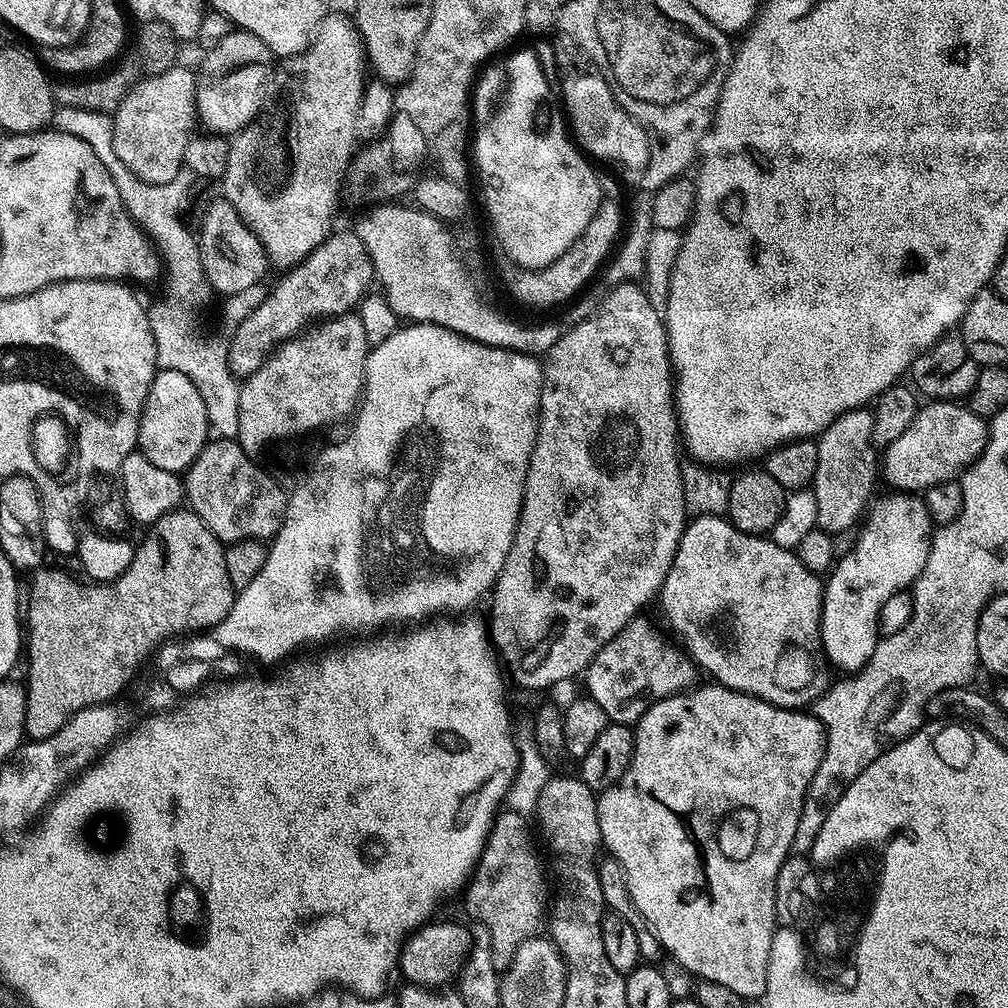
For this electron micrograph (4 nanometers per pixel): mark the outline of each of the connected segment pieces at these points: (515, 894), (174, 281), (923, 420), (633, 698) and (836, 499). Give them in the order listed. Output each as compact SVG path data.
M504 810L497 815L488 831L488 840L484 844L480 861L463 893L469 914L477 920L475 923L479 927L485 928L490 934L490 950L498 970L510 966L518 946L541 931L546 916L546 872L541 857L540 860L536 857L536 848L532 845L534 832L530 824L528 829L528 824L529 821L517 812Z
M57 107L53 111L51 123L55 131L69 132L78 138L82 138L98 154L98 162L106 166L110 178L114 178L114 186L118 186L118 194L122 198L125 210L131 214L132 221L137 228L150 241L159 263L162 265L162 278L164 274L164 297L150 304L148 308L148 321L150 330L154 334L156 343L156 362L160 368L166 370L178 370L178 374L186 374L194 386L198 386L198 394L202 394L202 402L206 402L206 414L208 415L209 425L224 424L235 421L236 411L238 410L238 398L240 397L240 384L235 377L232 377L228 370L228 341L235 328L268 296L269 289L263 283L255 284L242 290L236 296L229 296L223 301L224 305L220 308L220 328L224 332L204 333L200 329L200 320L196 317L196 312L192 309L192 288L188 284L180 284L180 280L204 280L202 270L202 260L200 258L200 241L195 235L188 233L188 228L184 225L184 220L180 217L180 203L185 203L186 197L193 191L194 177L191 170L186 167L180 168L174 178L165 184L147 184L137 178L130 170L126 170L126 165L114 154L114 142L112 141L112 117L106 112L95 112L94 110L74 110L73 108Z
M932 400L928 405L917 407L914 422L895 442L890 445L882 456L882 476L893 484L893 489L904 494L916 494L927 490L938 482L957 479L984 452L988 445L988 429L985 417L974 414L963 403L951 400Z
M644 614L637 616L618 635L610 638L610 642L598 650L586 669L587 695L598 702L602 710L606 710L609 721L614 724L635 725L650 706L659 700L689 691L697 683L696 661L687 651L679 647L671 648L664 641L663 634L646 617Z
M863 407L842 414L827 430L820 433L816 445L818 470L814 470L810 485L818 502L816 527L831 533L855 529L873 499L872 487L876 484L876 476L878 480L878 452L872 443L871 411Z

